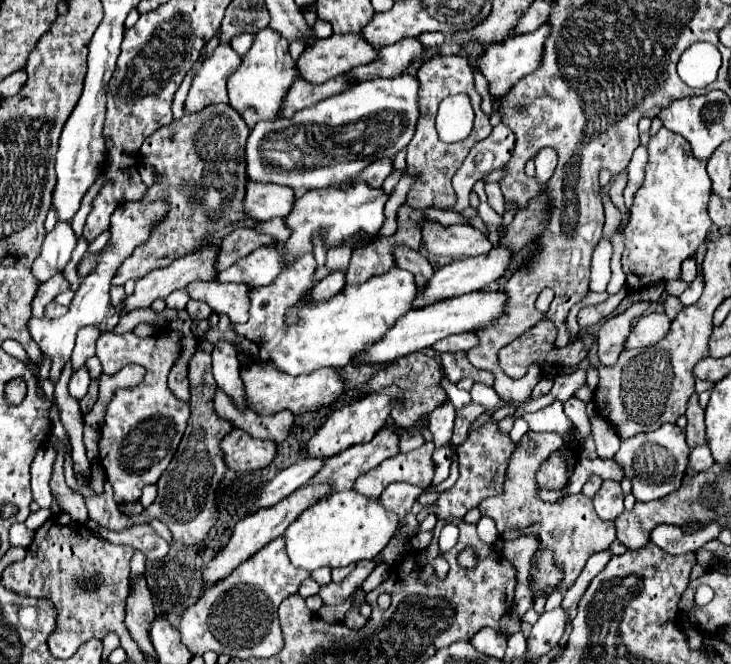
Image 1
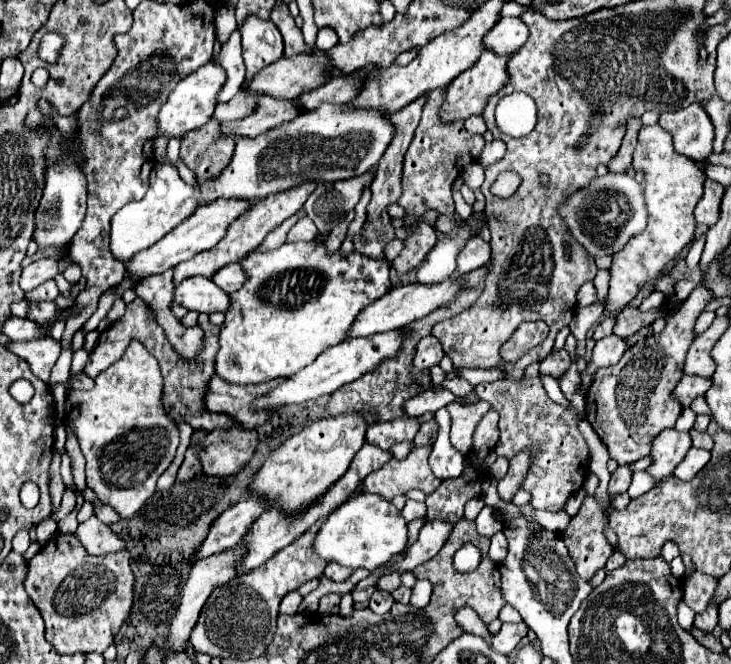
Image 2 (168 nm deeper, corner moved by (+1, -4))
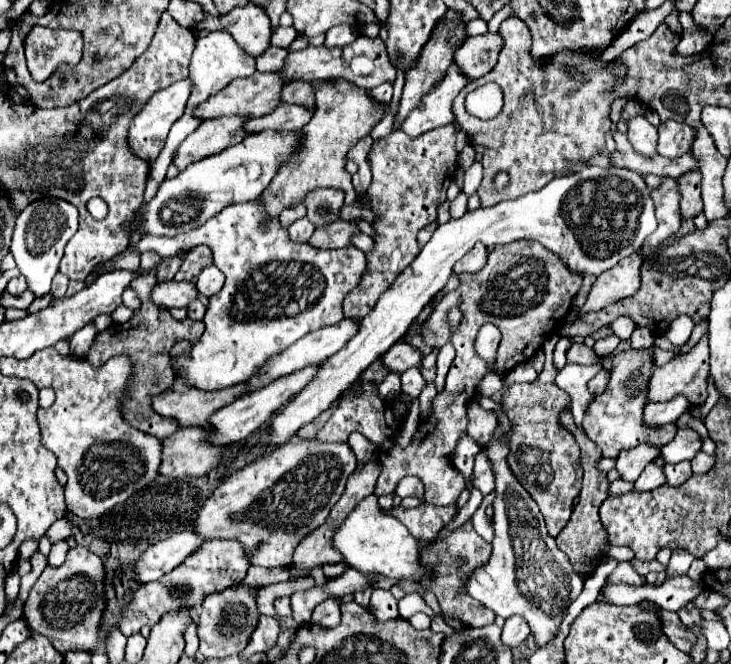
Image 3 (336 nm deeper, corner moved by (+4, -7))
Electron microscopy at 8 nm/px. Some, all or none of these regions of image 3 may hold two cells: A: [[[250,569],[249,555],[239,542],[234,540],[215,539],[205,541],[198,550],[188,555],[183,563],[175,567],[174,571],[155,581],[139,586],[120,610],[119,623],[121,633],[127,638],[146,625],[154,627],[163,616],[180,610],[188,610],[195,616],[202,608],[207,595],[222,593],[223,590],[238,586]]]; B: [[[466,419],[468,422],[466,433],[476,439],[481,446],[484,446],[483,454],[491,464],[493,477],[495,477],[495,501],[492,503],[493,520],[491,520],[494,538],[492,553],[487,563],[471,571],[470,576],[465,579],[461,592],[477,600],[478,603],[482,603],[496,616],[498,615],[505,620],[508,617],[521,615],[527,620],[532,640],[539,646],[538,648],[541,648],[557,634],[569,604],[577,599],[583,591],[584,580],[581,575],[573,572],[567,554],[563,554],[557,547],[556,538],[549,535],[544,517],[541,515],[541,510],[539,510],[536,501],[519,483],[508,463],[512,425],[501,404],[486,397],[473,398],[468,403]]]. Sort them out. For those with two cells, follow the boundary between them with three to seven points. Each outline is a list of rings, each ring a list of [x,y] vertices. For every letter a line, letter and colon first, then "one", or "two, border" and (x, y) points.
A: one
B: two, border (479, 398), (478, 402), (495, 415), (495, 427), (485, 446)

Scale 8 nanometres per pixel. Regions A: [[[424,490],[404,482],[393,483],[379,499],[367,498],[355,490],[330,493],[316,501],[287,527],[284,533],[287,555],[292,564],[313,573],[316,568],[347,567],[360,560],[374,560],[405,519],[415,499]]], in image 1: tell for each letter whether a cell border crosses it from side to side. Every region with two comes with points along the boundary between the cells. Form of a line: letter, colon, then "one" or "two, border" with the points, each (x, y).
A: two, border (379, 499), (390, 509), (401, 522)

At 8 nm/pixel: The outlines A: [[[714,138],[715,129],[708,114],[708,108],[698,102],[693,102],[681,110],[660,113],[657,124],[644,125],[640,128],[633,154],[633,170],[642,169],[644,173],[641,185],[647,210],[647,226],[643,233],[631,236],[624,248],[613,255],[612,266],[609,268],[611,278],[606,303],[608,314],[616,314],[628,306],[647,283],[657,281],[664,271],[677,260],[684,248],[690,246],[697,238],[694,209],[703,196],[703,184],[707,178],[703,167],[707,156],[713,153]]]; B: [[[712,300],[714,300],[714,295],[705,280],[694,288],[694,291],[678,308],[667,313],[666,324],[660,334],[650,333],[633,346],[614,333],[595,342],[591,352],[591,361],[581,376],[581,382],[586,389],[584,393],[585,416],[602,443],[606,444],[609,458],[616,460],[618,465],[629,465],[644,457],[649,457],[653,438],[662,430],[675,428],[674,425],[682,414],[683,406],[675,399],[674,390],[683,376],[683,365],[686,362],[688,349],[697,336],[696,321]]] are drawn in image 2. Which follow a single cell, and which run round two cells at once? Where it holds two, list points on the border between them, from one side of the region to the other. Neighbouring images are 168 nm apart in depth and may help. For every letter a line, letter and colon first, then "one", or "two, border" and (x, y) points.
A: two, border (656, 124), (670, 136), (673, 148), (676, 151), (703, 164)
B: two, border (630, 347), (616, 363), (600, 366), (594, 372), (587, 389)

